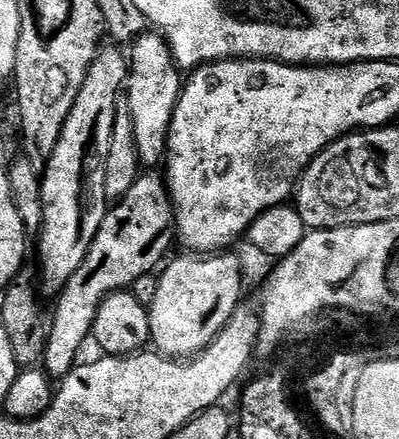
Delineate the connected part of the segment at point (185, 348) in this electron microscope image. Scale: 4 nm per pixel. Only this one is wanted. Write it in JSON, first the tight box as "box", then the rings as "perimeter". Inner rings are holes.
{"box":[148,252,243,360],"perimeter":[[[219,252],[209,256],[186,256],[190,258],[178,258],[170,267],[167,265],[165,269],[161,271],[160,277],[158,278],[158,287],[156,288],[156,296],[152,300],[152,304],[148,307],[150,312],[150,342],[152,343],[153,349],[157,353],[172,358],[175,360],[189,360],[202,353],[206,350],[214,340],[216,336],[221,332],[223,328],[228,324],[228,320],[233,318],[234,311],[238,309],[240,303],[243,301],[242,298],[242,266],[238,263],[238,258],[234,255],[234,252]]]}

